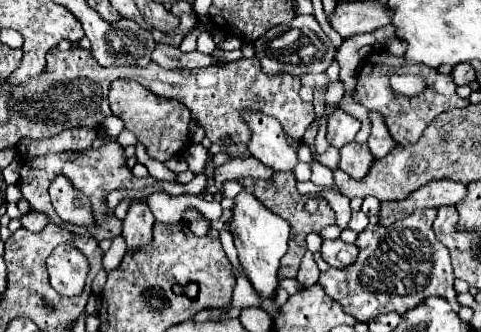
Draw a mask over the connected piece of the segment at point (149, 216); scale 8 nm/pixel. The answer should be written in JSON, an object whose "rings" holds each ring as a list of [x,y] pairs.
{"rings":[[[131,201],[127,217],[123,219],[123,237],[129,249],[139,249],[151,241],[155,217],[147,201]]]}

